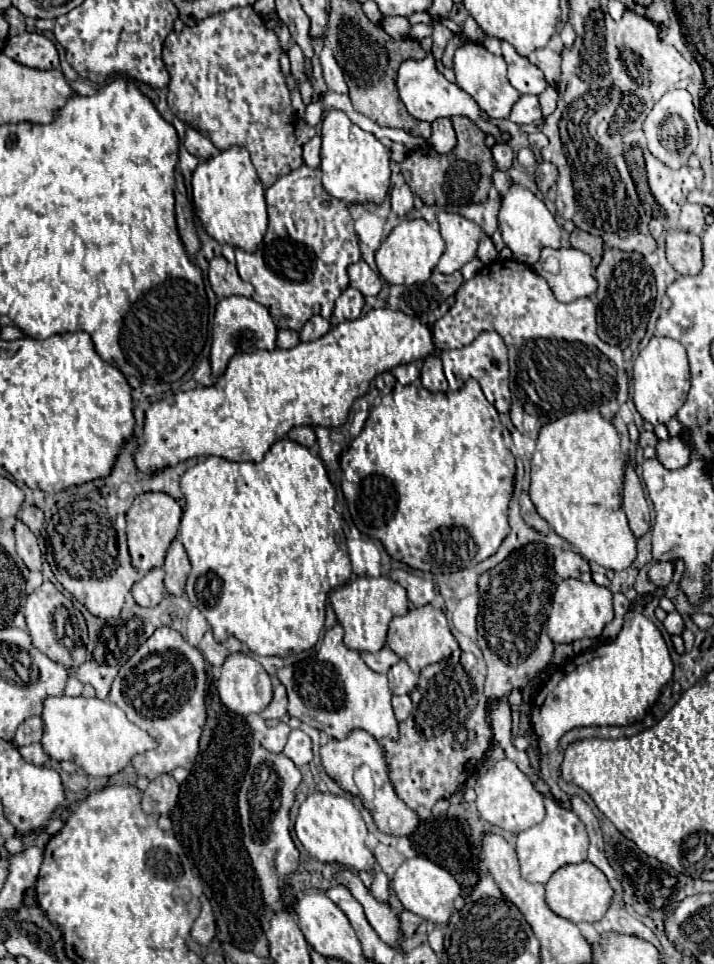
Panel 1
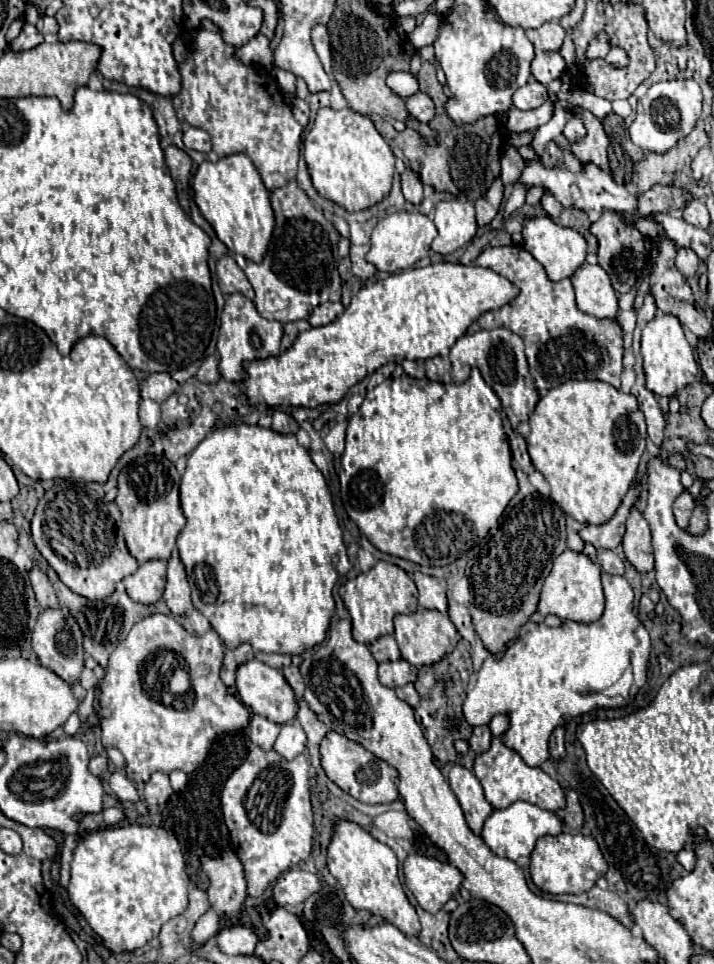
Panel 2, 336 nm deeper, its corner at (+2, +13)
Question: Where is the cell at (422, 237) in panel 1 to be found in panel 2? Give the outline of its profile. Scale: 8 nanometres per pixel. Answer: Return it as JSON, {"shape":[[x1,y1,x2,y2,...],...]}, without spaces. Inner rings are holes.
{"shape":[[395,212,391,216,385,216,377,222,371,234,371,250,367,254,367,260,381,272,397,272,411,268,415,262,425,258,429,254,429,246,433,238,437,236,437,228,431,218,419,212]]}

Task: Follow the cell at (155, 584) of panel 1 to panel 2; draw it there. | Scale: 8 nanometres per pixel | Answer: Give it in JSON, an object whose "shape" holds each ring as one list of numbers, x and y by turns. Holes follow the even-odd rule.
{"shape":[[149,560,137,568,135,574,123,578,127,594,139,604,155,604,163,598,167,562]]}

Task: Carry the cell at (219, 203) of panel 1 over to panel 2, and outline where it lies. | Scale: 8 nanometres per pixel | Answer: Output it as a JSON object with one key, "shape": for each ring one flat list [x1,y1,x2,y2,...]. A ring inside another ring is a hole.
{"shape":[[233,154,219,158,217,162,205,160,193,176,195,204,205,220,215,228,217,238,235,254,247,260,261,262,271,242,275,218,269,202,269,192,261,182,261,176,253,162,245,154]]}

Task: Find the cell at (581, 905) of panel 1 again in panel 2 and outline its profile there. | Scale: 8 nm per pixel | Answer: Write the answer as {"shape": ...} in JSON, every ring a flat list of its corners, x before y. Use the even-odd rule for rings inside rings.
{"shape":[[561,832,557,836,541,836,529,856,529,872,533,884,547,894,581,894,587,892,607,872,605,858,593,836]]}

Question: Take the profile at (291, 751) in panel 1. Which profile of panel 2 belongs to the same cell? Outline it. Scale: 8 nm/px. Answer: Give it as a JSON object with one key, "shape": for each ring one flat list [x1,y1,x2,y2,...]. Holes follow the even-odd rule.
{"shape":[[289,722,289,724,281,726,281,732,279,732,277,740,275,740,273,750,279,752,283,758,293,760,295,756,299,756,305,750,305,742,307,742,307,738,305,738,303,728]]}

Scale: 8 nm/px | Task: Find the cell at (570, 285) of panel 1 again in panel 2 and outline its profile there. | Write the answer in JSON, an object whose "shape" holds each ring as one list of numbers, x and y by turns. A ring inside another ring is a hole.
{"shape":[[583,264,575,272,571,282,573,282,577,306,581,312,595,318,607,318,607,320,617,318,617,310,619,310,617,296,607,272,599,264,595,266]]}

